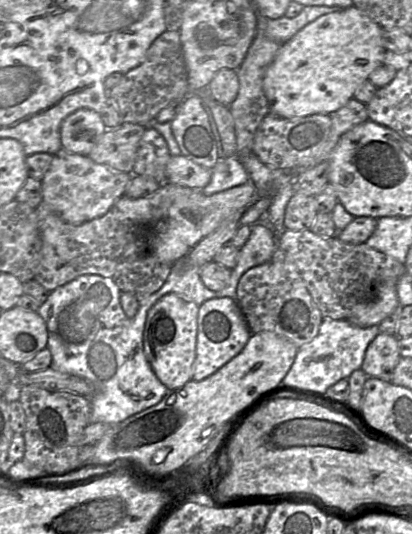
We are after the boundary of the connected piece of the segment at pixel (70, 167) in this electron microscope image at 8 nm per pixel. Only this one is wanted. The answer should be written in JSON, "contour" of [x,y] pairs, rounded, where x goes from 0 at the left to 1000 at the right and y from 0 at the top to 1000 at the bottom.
{"contour":[[[148,279],[129,290],[121,313],[100,337],[102,380],[163,418],[194,421],[260,399],[303,363],[318,333],[318,326],[274,320],[255,309],[231,305],[214,292]]]}

